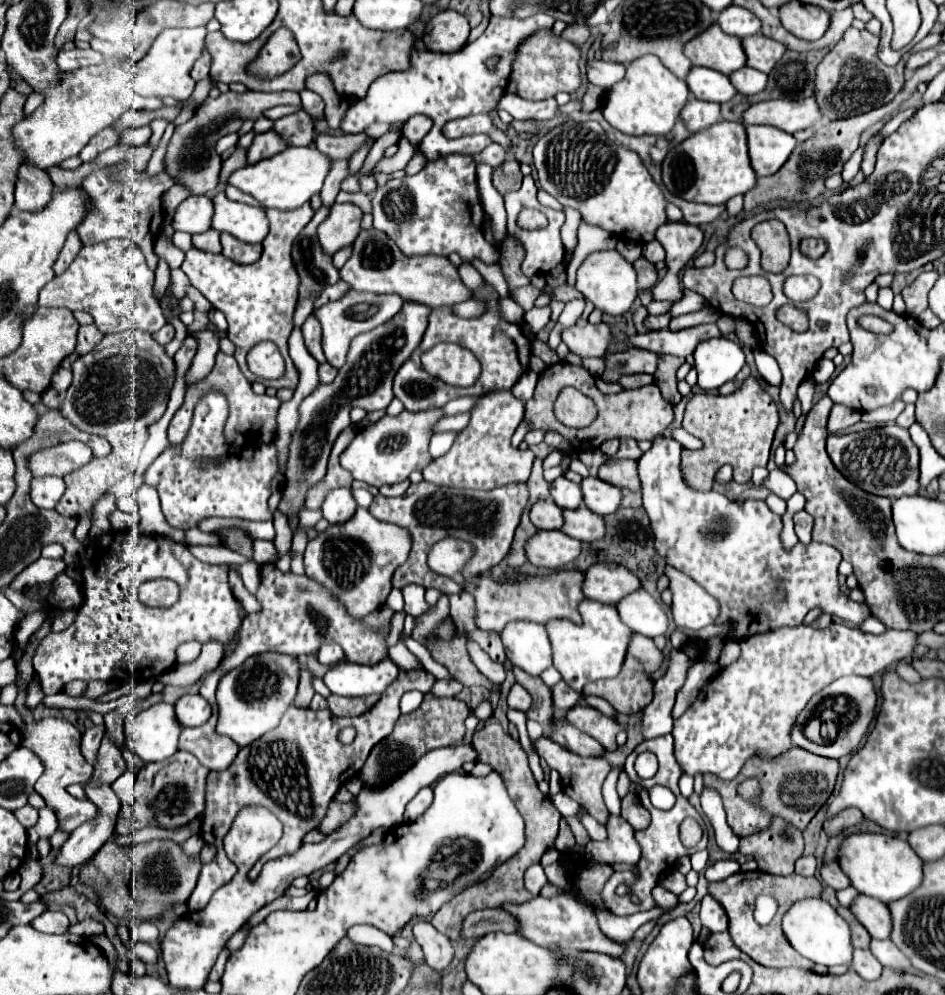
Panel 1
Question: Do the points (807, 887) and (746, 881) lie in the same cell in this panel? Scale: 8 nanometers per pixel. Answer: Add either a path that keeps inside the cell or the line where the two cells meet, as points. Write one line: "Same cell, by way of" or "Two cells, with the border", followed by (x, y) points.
Same cell, by way of (777, 889)

